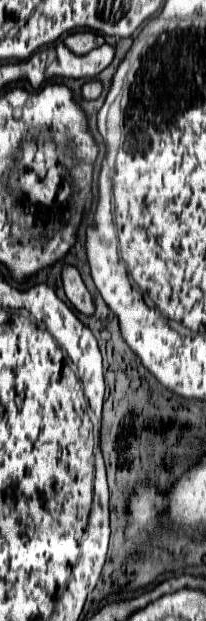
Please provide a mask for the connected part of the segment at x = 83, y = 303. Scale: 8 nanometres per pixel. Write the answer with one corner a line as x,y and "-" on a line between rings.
64,266
64,272
62,272
62,282
64,282
64,292
68,296
68,300
74,304
74,308
86,316
92,316
96,306
94,306
94,300
90,296
90,292
86,290
80,274
76,268
72,266

